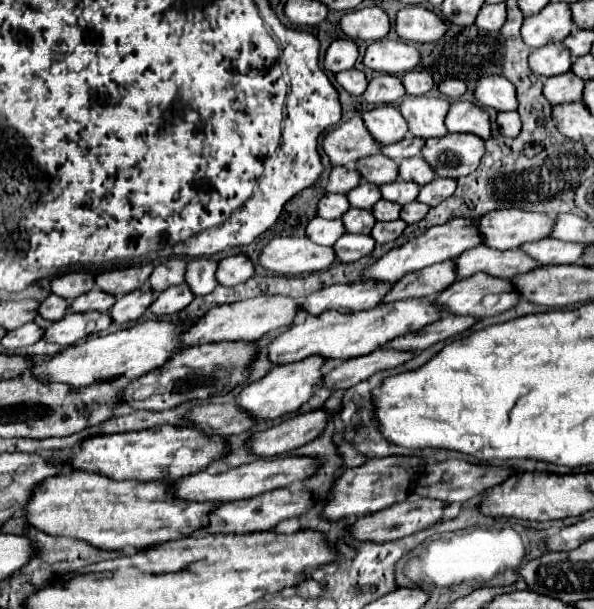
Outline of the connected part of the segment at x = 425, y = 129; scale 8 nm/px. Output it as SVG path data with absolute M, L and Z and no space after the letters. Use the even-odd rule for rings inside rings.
M405 96L399 106L403 118L409 124L409 134L419 138L441 138L447 134L445 116L449 112L449 102L431 96Z

